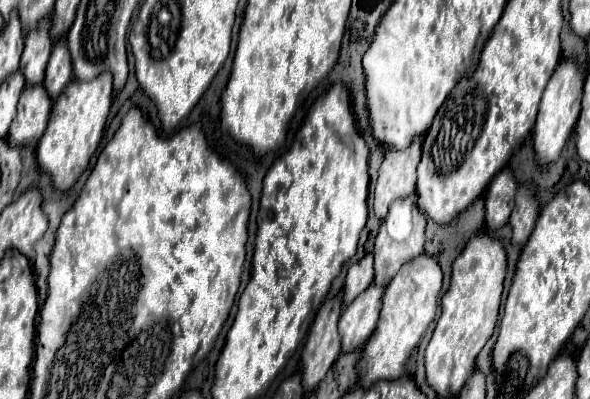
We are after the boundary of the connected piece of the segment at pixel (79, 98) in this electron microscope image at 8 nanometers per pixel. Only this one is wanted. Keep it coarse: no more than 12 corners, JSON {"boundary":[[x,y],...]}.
{"boundary":[[112,75],[72,79],[38,141],[40,167],[70,189],[102,139]]}

